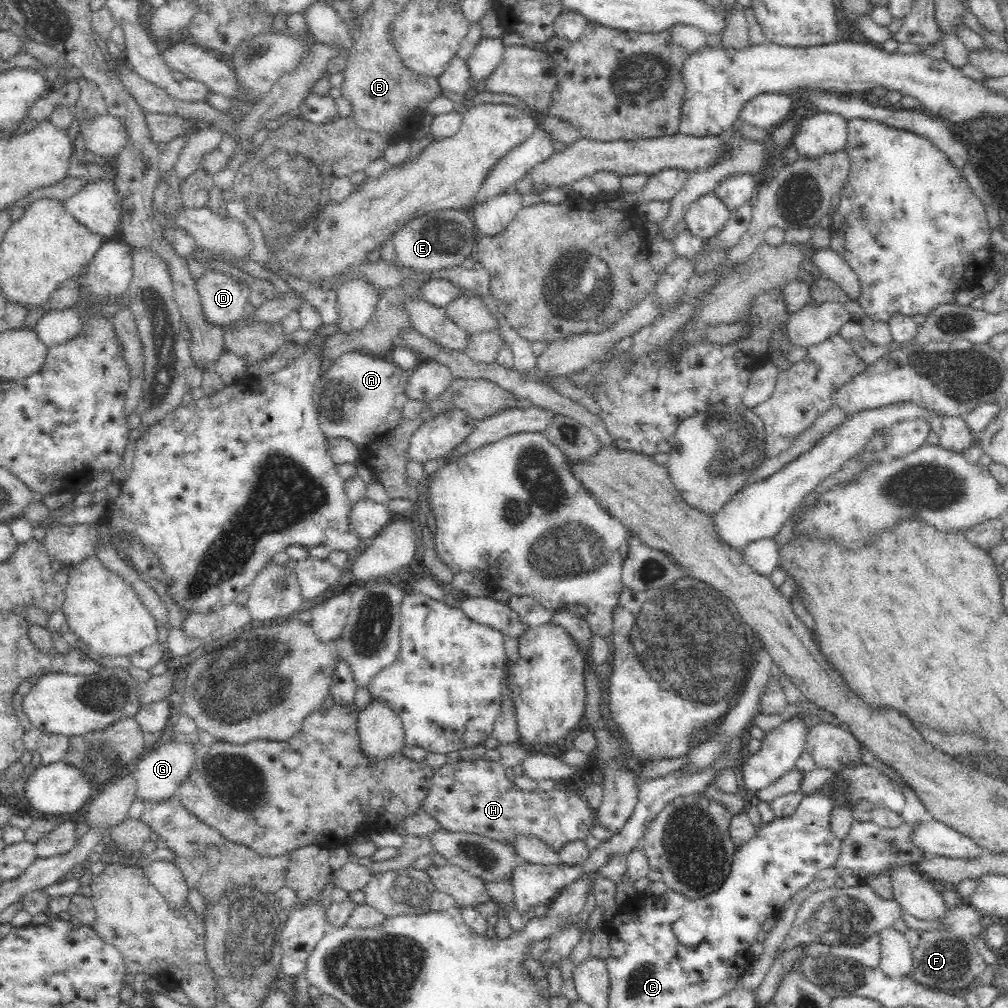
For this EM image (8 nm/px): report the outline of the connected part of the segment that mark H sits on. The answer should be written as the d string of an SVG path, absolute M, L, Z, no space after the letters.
M484 757L472 760L460 758L455 763L446 763L433 769L431 783L426 796L423 798L421 809L436 820L440 829L450 832L479 834L484 838L489 838L514 849L516 849L515 842L518 836L532 836L557 851L569 842L585 840L592 836L592 828L596 824L594 810L578 794L555 788L549 791L540 788L522 790L506 776L506 768L500 760Z

